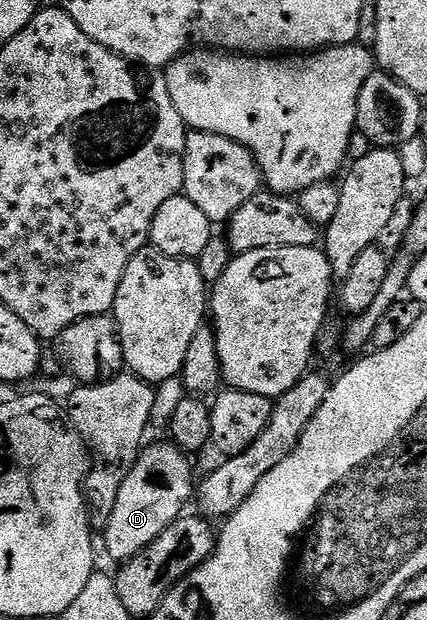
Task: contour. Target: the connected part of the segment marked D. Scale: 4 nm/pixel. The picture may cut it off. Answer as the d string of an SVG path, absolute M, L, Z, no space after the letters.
M167 439L150 445L140 452L133 471L129 471L125 483L121 483L113 515L109 515L102 530L103 545L115 563L135 557L145 547L149 547L149 543L153 543L153 539L157 539L165 527L184 516L186 509L183 508L190 501L192 504L197 489L197 477L191 474L192 458L188 454Z

